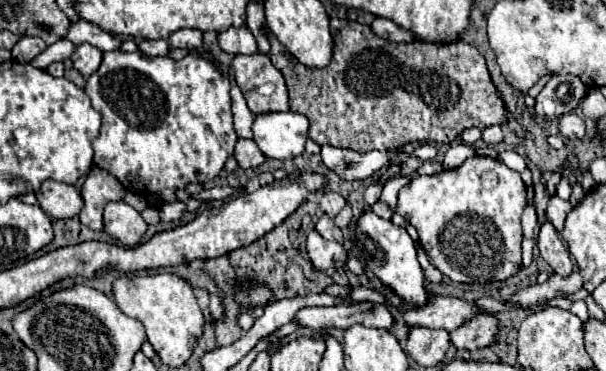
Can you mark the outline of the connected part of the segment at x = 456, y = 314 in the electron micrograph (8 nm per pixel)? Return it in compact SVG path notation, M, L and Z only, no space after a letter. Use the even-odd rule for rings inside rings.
M391 291L387 295L387 299L400 309L403 320L411 326L411 328L443 328L447 332L455 330L457 326L461 326L465 320L469 320L471 316L477 314L473 302L465 302L459 298L449 298L449 296L437 296L433 302L429 302L427 306L423 306L421 310L409 310L403 312L401 309L401 300L399 296Z

